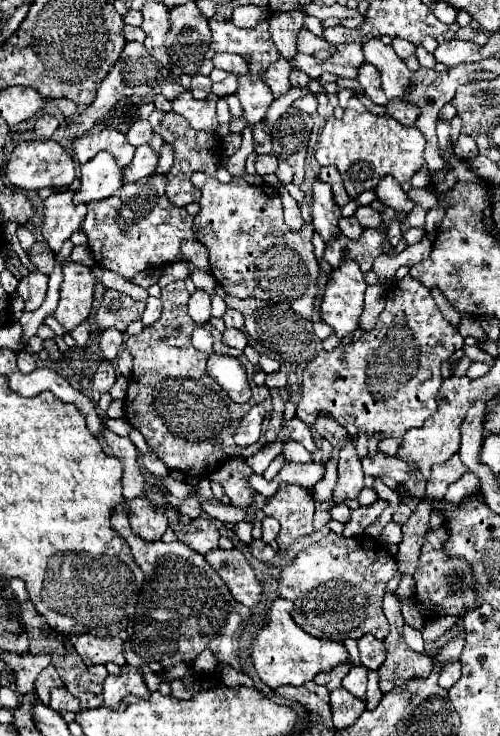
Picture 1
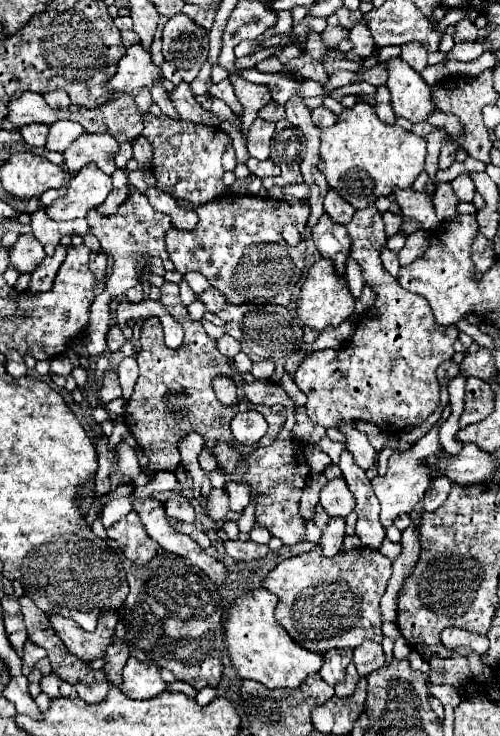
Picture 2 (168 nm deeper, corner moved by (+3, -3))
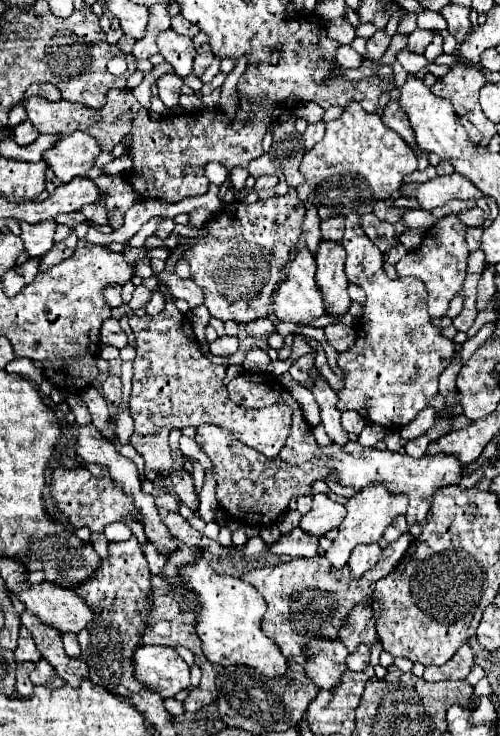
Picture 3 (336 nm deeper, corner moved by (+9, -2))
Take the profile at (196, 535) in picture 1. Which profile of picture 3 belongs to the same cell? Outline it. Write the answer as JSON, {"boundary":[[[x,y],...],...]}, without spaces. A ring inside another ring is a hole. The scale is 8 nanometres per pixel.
{"boundary":[[[168,512],[168,514],[164,516],[164,524],[170,526],[172,534],[174,534],[180,542],[184,542],[186,546],[198,546],[200,540],[202,540],[202,534],[200,534],[198,530],[190,528],[188,522],[186,522],[178,512]]]}

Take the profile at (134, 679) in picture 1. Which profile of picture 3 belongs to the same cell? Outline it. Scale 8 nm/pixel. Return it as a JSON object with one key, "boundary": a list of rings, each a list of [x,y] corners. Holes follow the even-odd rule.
{"boundary":[[[140,646],[132,654],[132,662],[132,670],[138,682],[142,682],[142,686],[146,686],[148,690],[156,690],[162,698],[172,698],[174,694],[190,686],[190,668],[170,646]]]}

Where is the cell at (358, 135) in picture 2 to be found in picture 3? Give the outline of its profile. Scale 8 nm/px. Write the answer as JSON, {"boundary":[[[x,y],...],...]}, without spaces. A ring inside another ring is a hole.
{"boundary":[[[350,102],[338,120],[326,124],[324,138],[304,154],[300,172],[310,184],[308,202],[318,208],[320,218],[326,216],[348,216],[348,214],[370,214],[378,200],[390,198],[400,190],[404,176],[412,174],[418,168],[416,152],[390,128],[386,128],[378,114],[368,114],[358,102]]]}

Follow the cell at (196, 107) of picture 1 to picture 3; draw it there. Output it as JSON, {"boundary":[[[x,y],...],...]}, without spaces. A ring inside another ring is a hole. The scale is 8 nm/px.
{"boundary":[[[164,74],[156,82],[158,86],[158,96],[166,104],[166,108],[176,108],[178,98],[180,98],[180,88],[184,86],[184,80],[176,74]]]}

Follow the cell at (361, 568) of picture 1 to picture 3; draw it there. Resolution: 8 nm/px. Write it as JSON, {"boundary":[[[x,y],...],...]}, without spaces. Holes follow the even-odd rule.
{"boundary":[[[404,532],[396,542],[384,548],[382,560],[376,562],[376,566],[372,566],[372,570],[364,572],[360,578],[352,578],[348,564],[336,570],[326,558],[314,556],[312,560],[294,558],[278,566],[254,568],[244,574],[242,580],[250,582],[264,596],[268,610],[262,618],[262,628],[270,638],[274,638],[282,654],[286,658],[292,658],[296,654],[304,654],[304,648],[308,648],[308,642],[312,638],[336,638],[338,628],[344,624],[344,618],[348,618],[348,610],[352,610],[356,602],[368,602],[376,580],[388,576],[396,568],[406,548],[410,546],[410,540],[412,536]]]}

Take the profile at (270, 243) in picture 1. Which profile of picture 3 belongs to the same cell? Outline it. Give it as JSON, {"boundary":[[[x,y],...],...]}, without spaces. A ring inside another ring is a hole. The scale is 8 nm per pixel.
{"boundary":[[[290,188],[286,196],[272,196],[254,204],[238,200],[224,204],[202,226],[204,236],[178,236],[178,248],[184,246],[180,260],[188,260],[190,278],[204,290],[204,304],[214,318],[248,322],[270,312],[282,272],[296,254],[302,218],[304,202]]]}

